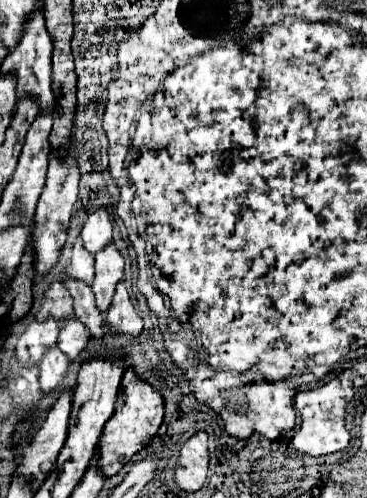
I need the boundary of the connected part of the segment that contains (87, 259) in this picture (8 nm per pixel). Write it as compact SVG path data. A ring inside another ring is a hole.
M77 238L75 246L73 246L73 256L71 256L71 264L67 268L67 274L77 278L77 280L83 280L85 284L91 284L93 282L93 270L95 270L93 254L89 254L83 248L81 238Z

